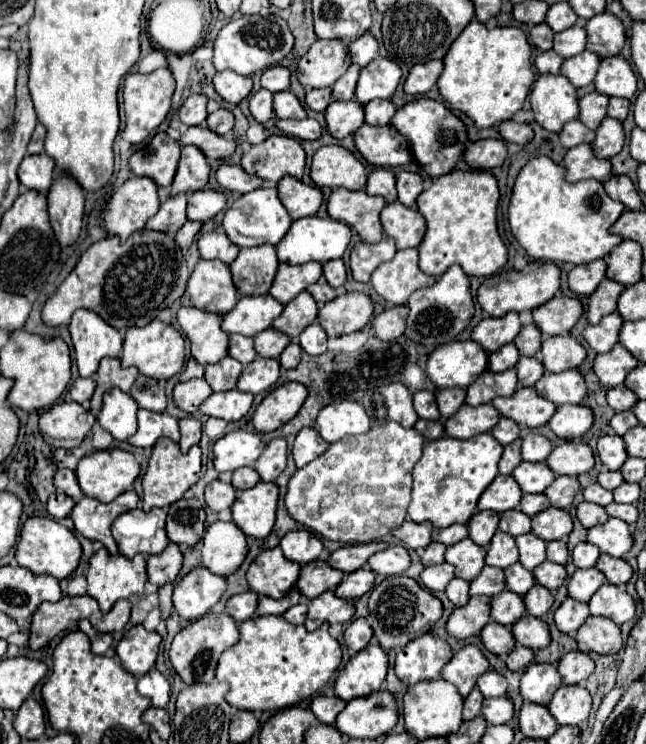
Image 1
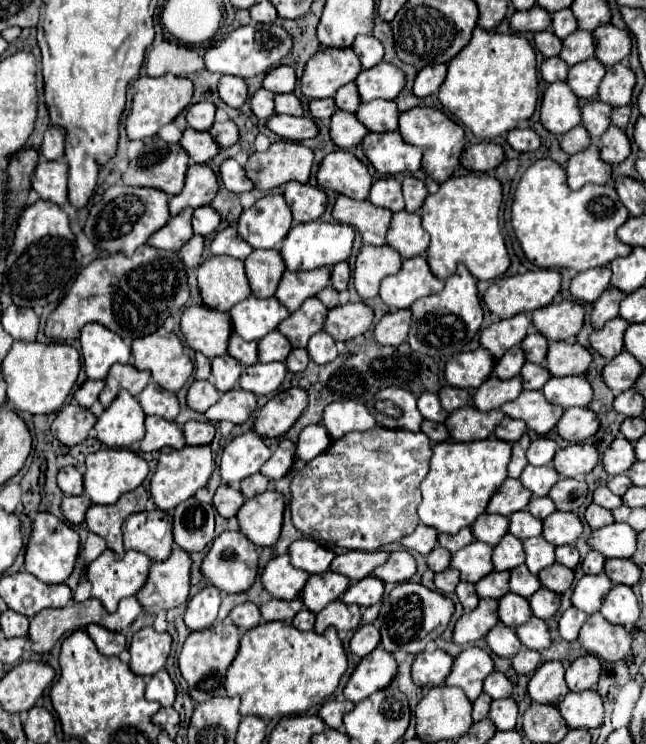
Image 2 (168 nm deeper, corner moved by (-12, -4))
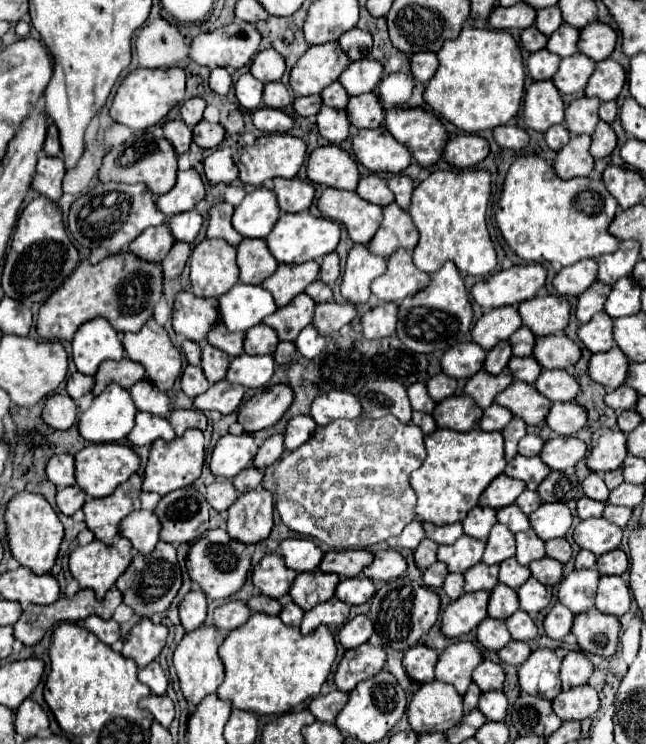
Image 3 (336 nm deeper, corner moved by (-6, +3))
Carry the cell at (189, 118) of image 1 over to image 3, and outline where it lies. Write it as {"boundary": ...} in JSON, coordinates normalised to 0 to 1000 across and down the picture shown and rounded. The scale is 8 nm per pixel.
{"boundary":[[[297,130],[291,136],[285,136],[282,147],[279,147],[279,157],[285,160],[285,165],[291,165],[291,171],[300,171],[303,165],[313,163],[313,152],[316,152],[319,136],[310,130]]]}

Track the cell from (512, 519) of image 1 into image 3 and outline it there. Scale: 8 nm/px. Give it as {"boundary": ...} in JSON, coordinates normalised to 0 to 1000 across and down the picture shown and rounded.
{"boundary":[[[786,679],[786,681],[774,684],[774,687],[771,687],[771,700],[780,703],[793,716],[820,711],[820,698],[817,698],[817,692],[811,692],[811,690],[805,687],[802,679]]]}

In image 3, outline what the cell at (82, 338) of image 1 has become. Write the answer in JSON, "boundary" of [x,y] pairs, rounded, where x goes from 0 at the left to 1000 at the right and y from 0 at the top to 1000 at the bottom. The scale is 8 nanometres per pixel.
{"boundary":[[[152,426],[121,440],[111,456],[111,480],[124,501],[146,504],[158,485],[189,483],[192,466],[173,437],[164,429]]]}

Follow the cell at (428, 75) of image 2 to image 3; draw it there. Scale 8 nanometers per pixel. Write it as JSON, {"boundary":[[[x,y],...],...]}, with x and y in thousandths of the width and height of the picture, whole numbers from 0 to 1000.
{"boundary":[[[647,71],[638,74],[635,79],[635,98],[650,112],[663,112],[672,103],[675,93],[678,93],[675,71]]]}

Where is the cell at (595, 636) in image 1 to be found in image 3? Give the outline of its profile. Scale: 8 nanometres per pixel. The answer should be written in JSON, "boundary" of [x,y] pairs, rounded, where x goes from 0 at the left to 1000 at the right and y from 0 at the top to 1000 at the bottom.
{"boundary":[[[913,819],[889,829],[885,851],[904,878],[947,883],[957,867],[960,835],[950,827],[935,827],[926,819]]]}

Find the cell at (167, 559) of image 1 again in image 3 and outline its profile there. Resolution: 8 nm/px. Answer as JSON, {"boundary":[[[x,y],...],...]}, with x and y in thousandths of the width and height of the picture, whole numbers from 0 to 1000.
{"boundary":[[[248,727],[238,743],[232,746],[207,746],[201,757],[201,767],[192,767],[192,773],[183,778],[183,792],[192,800],[192,810],[207,819],[217,829],[232,829],[238,824],[251,824],[263,816],[266,805],[272,802],[279,792],[282,776],[279,776],[279,759],[272,751],[272,738],[266,730]]]}

